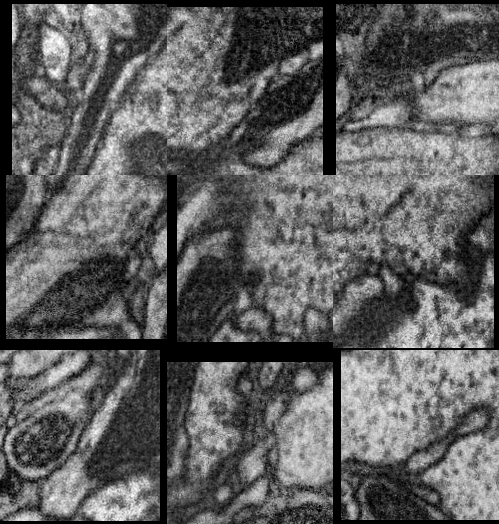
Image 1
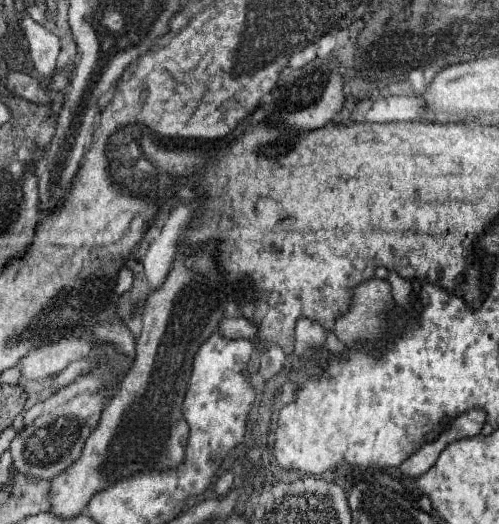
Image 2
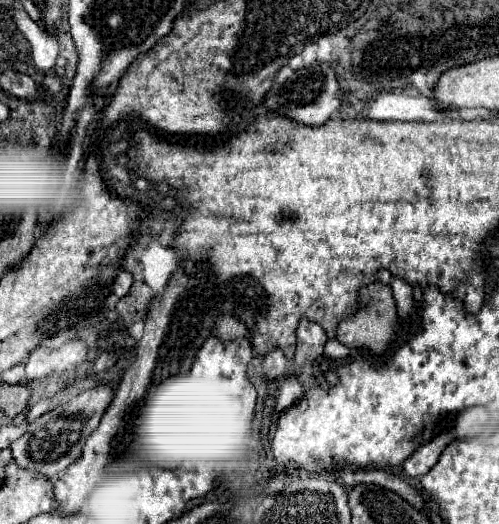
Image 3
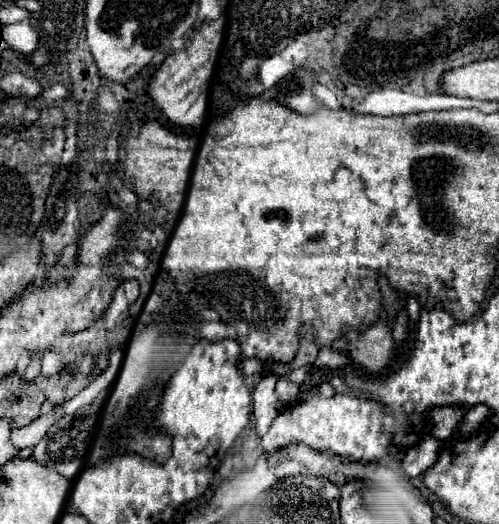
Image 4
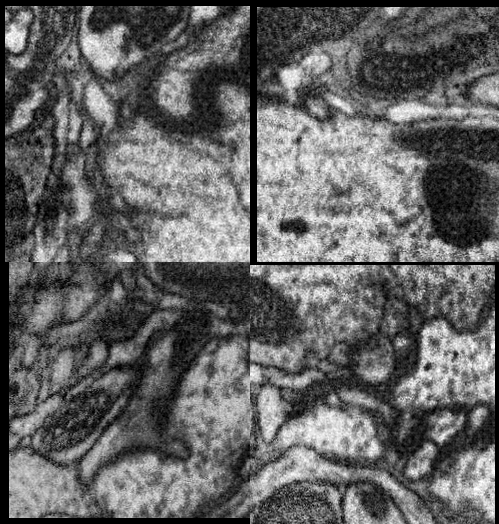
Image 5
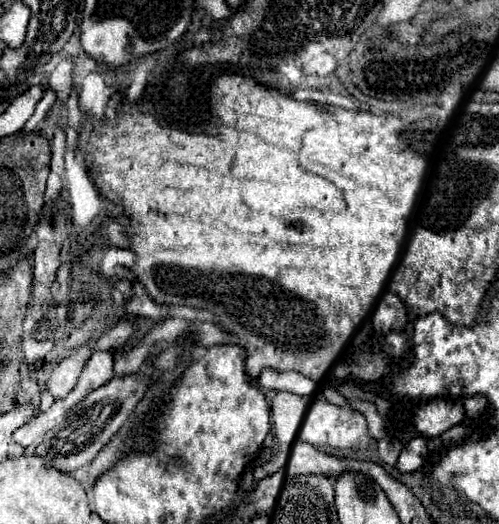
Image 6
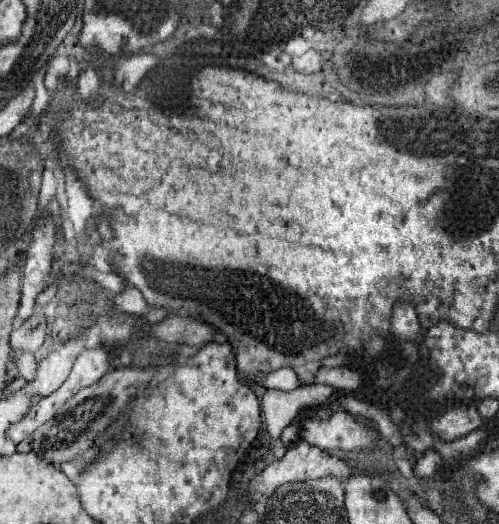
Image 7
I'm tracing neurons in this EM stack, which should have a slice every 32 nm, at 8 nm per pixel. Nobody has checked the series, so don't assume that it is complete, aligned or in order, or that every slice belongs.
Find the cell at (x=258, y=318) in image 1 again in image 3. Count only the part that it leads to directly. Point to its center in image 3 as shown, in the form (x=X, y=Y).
(x=229, y=329)

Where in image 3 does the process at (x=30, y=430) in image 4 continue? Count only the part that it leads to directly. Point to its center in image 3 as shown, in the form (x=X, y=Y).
(x=1, y=440)

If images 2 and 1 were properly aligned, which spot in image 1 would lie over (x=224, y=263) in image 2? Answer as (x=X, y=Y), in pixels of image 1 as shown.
(x=234, y=255)

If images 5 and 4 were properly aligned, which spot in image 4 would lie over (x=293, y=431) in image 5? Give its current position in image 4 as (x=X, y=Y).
(x=288, y=425)

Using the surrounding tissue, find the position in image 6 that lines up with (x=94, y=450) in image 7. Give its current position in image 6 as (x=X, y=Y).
(x=104, y=454)

